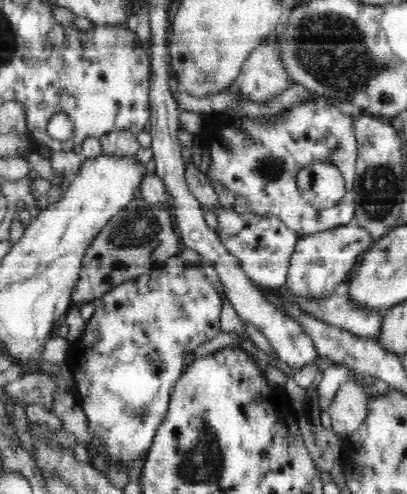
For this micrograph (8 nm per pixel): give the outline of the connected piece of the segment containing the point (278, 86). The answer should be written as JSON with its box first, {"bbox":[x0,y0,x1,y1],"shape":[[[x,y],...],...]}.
{"bbox":[237,40,289,104],"shape":[[[262,40],[248,55],[237,78],[241,94],[250,102],[268,104],[274,96],[284,94],[289,76],[281,61],[279,46]]]}

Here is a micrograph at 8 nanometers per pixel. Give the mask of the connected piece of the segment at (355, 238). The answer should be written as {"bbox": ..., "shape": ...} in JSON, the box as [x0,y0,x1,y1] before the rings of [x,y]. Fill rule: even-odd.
{"bbox":[285,226,374,300],"shape":[[[338,226],[332,228],[332,230],[303,236],[296,244],[294,254],[291,256],[285,286],[295,296],[303,296],[308,300],[312,300],[312,297],[330,296],[334,293],[338,284],[350,278],[350,274],[352,274],[353,270],[356,270],[356,267],[362,260],[363,254],[372,244],[374,244],[373,237],[369,235],[368,230],[360,226]]]}

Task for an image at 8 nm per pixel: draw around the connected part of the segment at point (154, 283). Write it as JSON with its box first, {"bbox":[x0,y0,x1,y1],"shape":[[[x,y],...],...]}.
{"bbox":[64,256,222,468],"shape":[[[176,256],[146,274],[115,286],[93,303],[94,313],[86,322],[84,332],[69,342],[64,363],[74,379],[78,403],[92,432],[89,448],[104,448],[104,456],[123,468],[143,458],[150,448],[167,413],[172,387],[183,372],[186,357],[200,344],[218,336],[222,298],[206,277],[202,265]]]}

